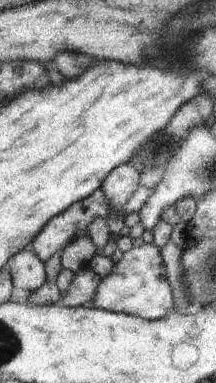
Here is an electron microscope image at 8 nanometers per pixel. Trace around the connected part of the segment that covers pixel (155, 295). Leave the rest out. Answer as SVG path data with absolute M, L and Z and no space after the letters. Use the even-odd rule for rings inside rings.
M144 244L125 252L122 259L114 263L112 273L101 279L95 299L86 306L118 314L129 314L146 320L160 320L171 315L177 309L166 267L161 260L160 249L153 244Z

